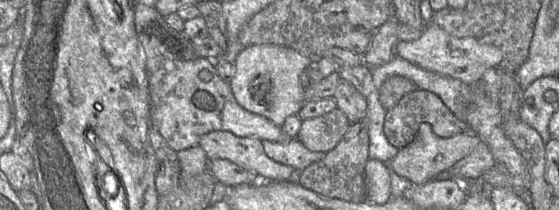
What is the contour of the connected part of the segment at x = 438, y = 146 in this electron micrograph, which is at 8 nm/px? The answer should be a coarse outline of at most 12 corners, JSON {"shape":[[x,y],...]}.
{"shape":[[420,126],[392,169],[423,185],[447,172],[480,142],[471,131],[440,138]]}

